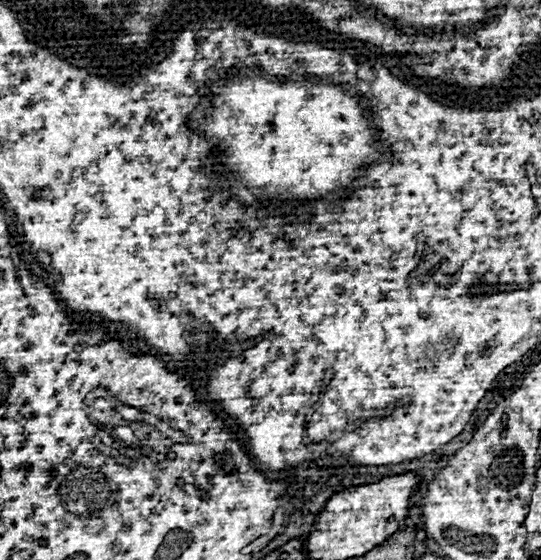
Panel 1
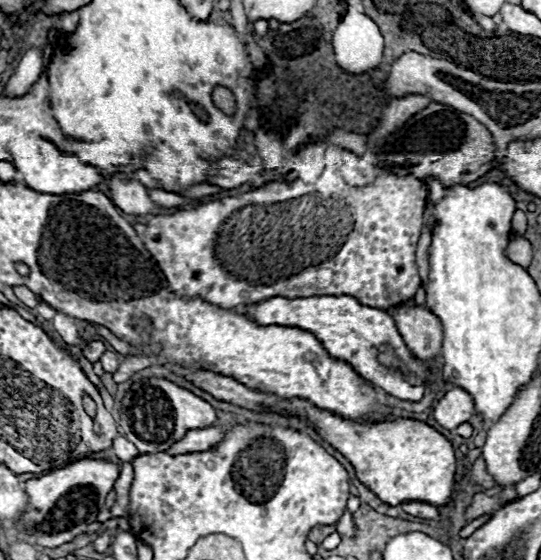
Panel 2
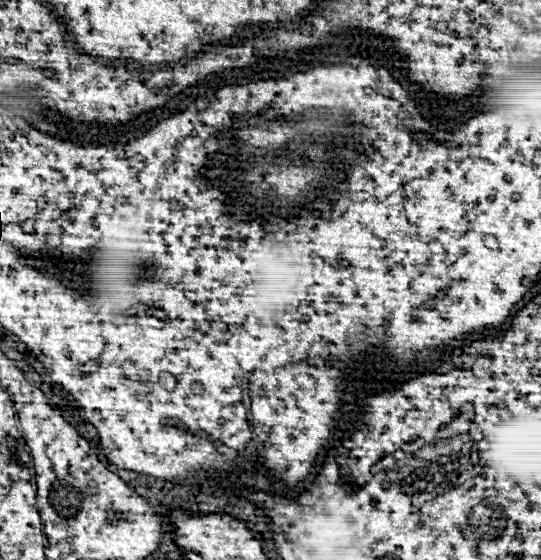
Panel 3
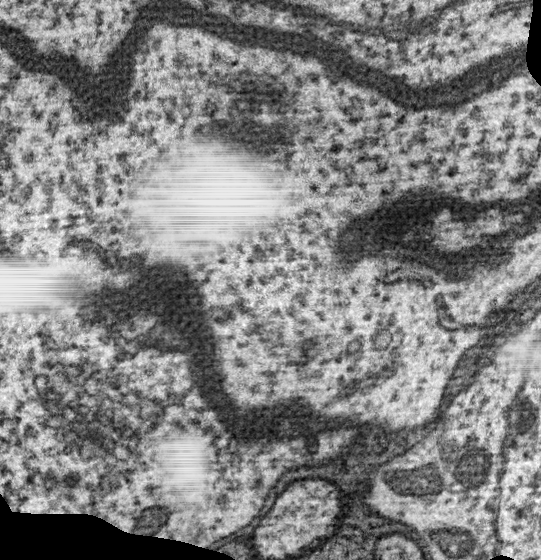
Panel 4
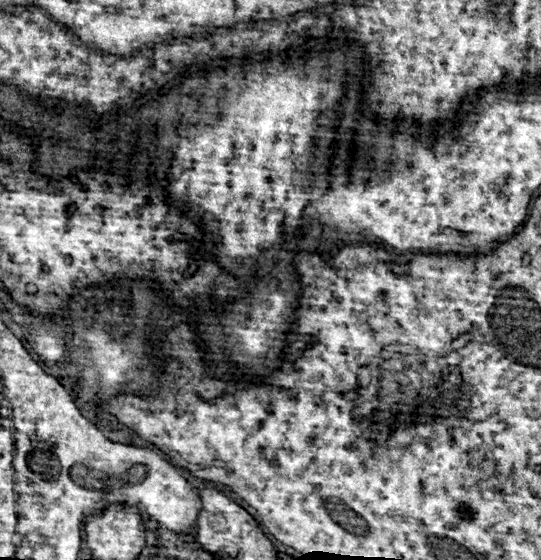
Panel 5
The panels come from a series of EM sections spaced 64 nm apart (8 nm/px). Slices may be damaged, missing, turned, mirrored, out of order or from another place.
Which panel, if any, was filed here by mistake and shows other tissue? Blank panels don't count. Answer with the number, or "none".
2

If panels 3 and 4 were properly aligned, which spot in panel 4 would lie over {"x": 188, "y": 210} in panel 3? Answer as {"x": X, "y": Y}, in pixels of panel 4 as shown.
{"x": 345, "y": 170}

